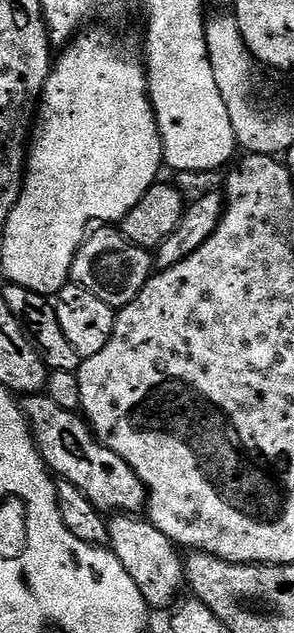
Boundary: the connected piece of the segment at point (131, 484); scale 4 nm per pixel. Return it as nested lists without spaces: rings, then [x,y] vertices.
[[[44,393],[24,396],[20,405],[41,457],[57,479],[66,479],[83,489],[87,501],[102,513],[141,513],[146,510],[147,492],[135,469],[131,469],[123,457],[104,447],[78,412],[59,409],[59,405]]]

